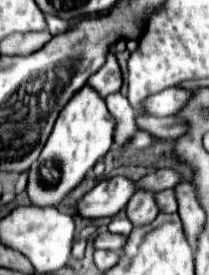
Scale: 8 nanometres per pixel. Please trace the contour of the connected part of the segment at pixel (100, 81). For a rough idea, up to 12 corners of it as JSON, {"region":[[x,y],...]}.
{"region":[[115,54],[89,82],[101,98],[121,90],[123,74]]}

